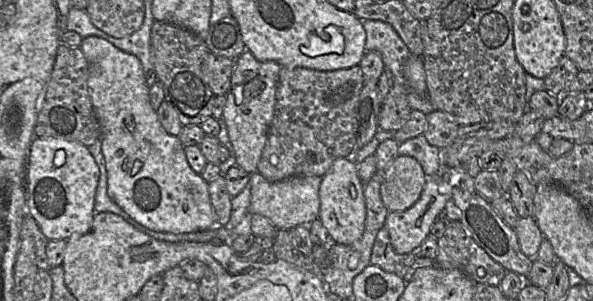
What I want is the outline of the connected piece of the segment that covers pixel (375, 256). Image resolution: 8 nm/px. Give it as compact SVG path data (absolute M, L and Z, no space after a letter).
M386 227L379 230L370 258L370 264L383 269L388 273L402 276L416 259L416 252L397 254L390 243Z

